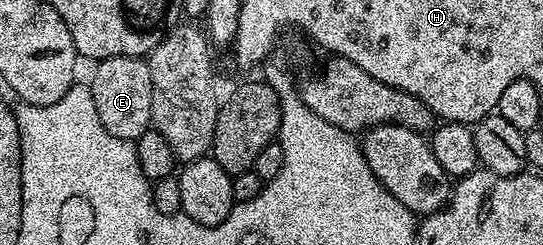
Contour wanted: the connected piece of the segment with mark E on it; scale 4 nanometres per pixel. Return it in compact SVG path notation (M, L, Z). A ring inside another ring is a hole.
M110 56L94 65L89 87L97 116L105 130L115 138L134 142L151 126L152 74L150 63L137 56Z

